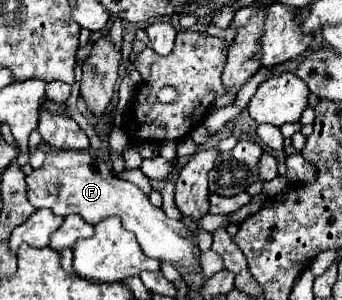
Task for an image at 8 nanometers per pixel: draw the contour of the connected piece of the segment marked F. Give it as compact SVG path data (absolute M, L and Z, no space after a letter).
M49 151L45 163L39 169L33 169L31 175L25 177L27 183L27 197L35 209L47 207L55 215L71 215L79 213L87 223L95 225L99 219L107 219L117 215L123 227L135 233L143 253L153 259L167 259L171 261L177 271L189 275L189 271L197 271L199 263L199 249L183 225L181 219L169 219L163 209L151 205L151 201L143 195L139 187L129 181L119 179L113 171L109 171L107 163L91 155L89 151Z

